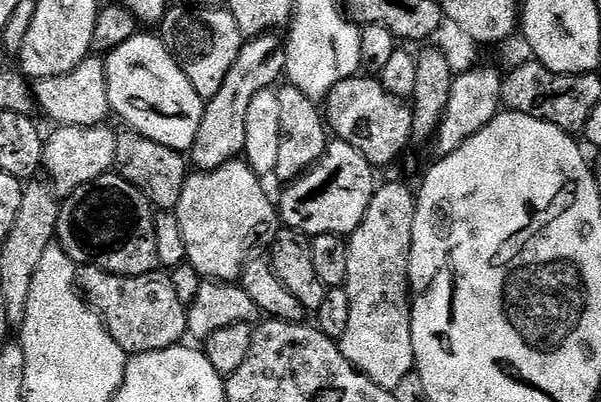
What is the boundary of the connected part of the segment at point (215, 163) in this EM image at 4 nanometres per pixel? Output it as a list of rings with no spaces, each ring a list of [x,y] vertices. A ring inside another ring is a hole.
[[[265,34],[251,37],[244,49],[238,54],[238,62],[230,68],[222,90],[214,94],[212,100],[204,106],[202,126],[198,126],[198,134],[190,149],[190,164],[193,169],[201,172],[218,170],[231,160],[241,159],[245,155],[246,146],[246,114],[250,100],[259,91],[271,89],[275,80],[285,75],[284,67],[288,57],[288,45],[285,37],[280,34]]]

